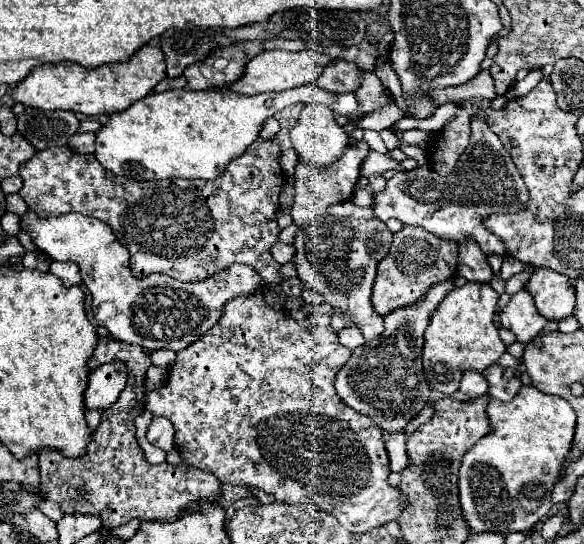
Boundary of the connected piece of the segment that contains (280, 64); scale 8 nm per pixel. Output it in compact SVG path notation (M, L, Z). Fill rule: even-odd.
M269 50L257 54L245 68L241 80L237 80L231 90L239 94L261 94L261 92L281 92L287 88L295 88L301 84L317 82L325 66L329 66L335 58L327 56L325 52L317 50L301 50L301 52L283 52L283 50Z

